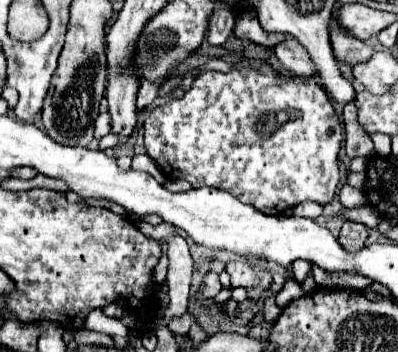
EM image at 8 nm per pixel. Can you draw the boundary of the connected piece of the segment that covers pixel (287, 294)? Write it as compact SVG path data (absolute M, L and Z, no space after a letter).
M289 279L282 290L276 295L276 304L283 309L287 304L296 298L305 295L301 285L296 281Z

